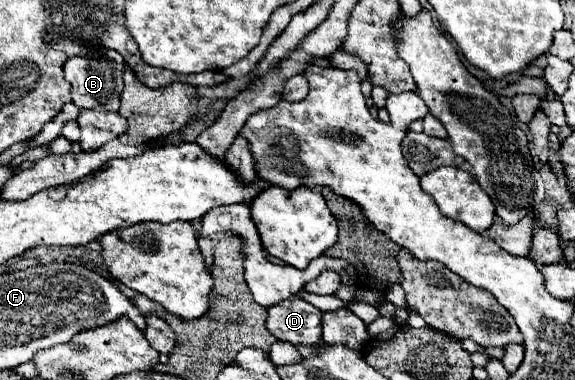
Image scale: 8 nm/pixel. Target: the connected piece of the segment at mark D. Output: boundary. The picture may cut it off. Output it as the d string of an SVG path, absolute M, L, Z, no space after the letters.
M291 296L277 306L271 306L267 312L267 330L277 340L311 348L322 344L323 313L299 296Z

